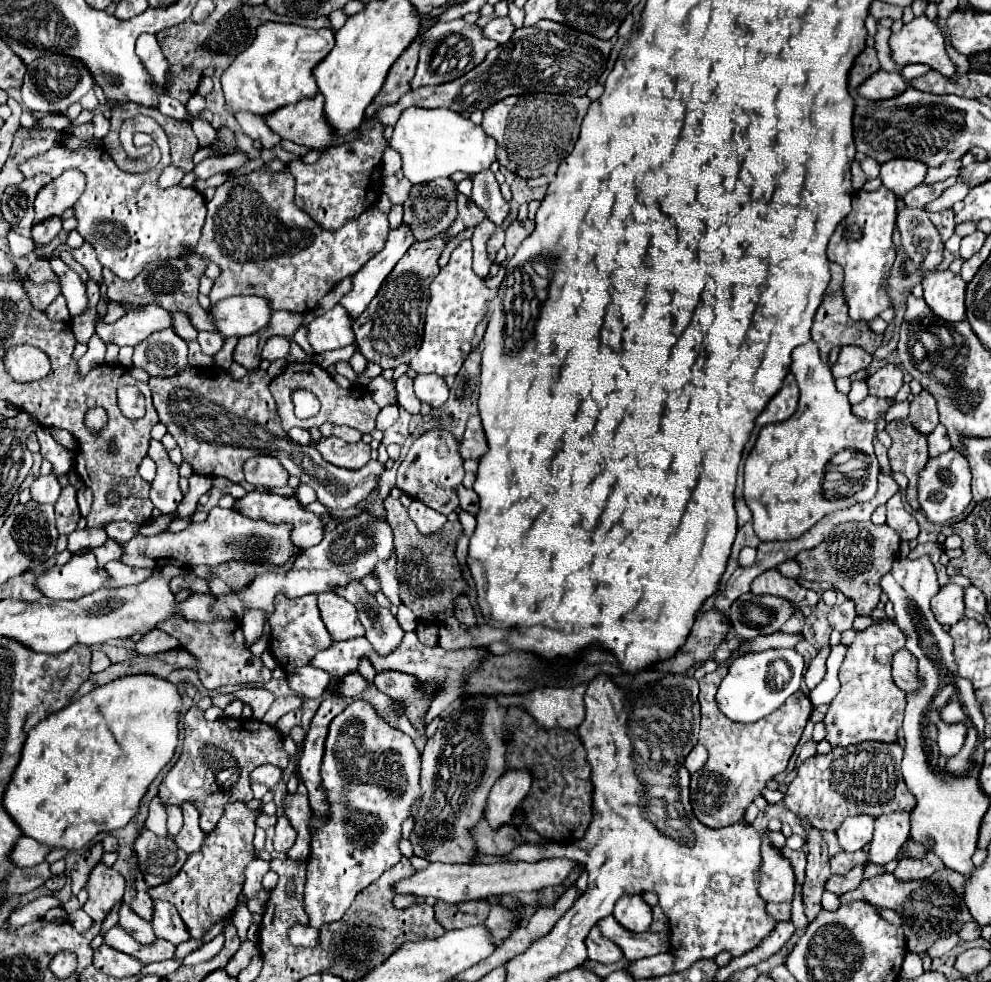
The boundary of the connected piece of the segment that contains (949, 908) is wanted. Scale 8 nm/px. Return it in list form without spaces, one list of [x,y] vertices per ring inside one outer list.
[[[949,869],[935,873],[927,881],[907,881],[907,883],[899,883],[895,879],[895,875],[885,873],[885,875],[877,875],[873,879],[865,879],[859,885],[859,889],[841,895],[839,901],[841,903],[865,901],[879,909],[897,911],[903,919],[907,949],[911,953],[919,955],[919,953],[927,951],[937,939],[953,935],[955,931],[959,931],[959,927],[963,923],[971,921],[971,915],[967,915],[967,909],[963,905],[963,881],[965,881],[965,877],[961,873],[955,873]]]

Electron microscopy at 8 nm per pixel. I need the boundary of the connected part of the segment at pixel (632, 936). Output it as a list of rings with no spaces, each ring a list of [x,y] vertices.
[[[605,917],[601,923],[601,933],[611,939],[621,951],[623,957],[629,961],[637,961],[643,957],[651,957],[657,953],[667,953],[669,951],[669,933],[665,931],[665,941],[663,935],[659,933],[631,933],[623,929],[613,917]]]

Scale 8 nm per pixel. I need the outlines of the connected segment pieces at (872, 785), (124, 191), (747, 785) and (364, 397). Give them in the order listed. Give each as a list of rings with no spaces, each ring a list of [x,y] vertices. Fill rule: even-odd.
[[[865,741],[849,747],[835,747],[827,755],[815,755],[803,761],[797,767],[795,779],[789,783],[787,793],[785,793],[785,805],[791,813],[797,817],[805,817],[813,827],[819,831],[835,831],[847,817],[855,815],[871,815],[871,817],[881,817],[887,813],[895,811],[907,811],[911,813],[915,807],[915,797],[909,793],[903,775],[901,775],[901,757],[903,749],[897,743],[875,743],[875,741]]]
[[[159,127],[159,149],[161,149],[161,161],[147,173],[139,173],[139,175],[121,171],[115,165],[115,161],[109,157],[109,153],[105,153],[103,147],[99,147],[99,145],[67,149],[61,143],[53,145],[47,153],[35,155],[35,157],[27,159],[25,163],[21,163],[19,171],[25,177],[33,177],[35,173],[47,173],[51,177],[59,177],[65,169],[71,169],[71,167],[83,171],[87,185],[85,185],[83,195],[73,205],[73,213],[77,217],[77,231],[85,241],[89,241],[95,247],[97,259],[103,267],[111,269],[121,279],[133,279],[135,275],[139,275],[143,271],[143,265],[147,265],[151,261],[163,261],[169,257],[177,257],[185,247],[193,247],[201,237],[201,229],[203,229],[203,221],[205,221],[207,209],[205,209],[205,199],[199,191],[195,191],[193,187],[183,189],[179,185],[169,187],[169,189],[157,187],[157,179],[159,179],[163,167],[167,167],[171,161],[167,135],[161,131],[161,127]]]
[[[719,665],[713,673],[699,679],[699,703],[701,703],[701,735],[699,743],[709,751],[707,765],[691,775],[691,807],[705,827],[725,827],[743,821],[745,809],[761,793],[765,783],[785,771],[795,745],[811,715],[811,701],[805,691],[793,693],[775,713],[755,721],[737,723],[727,719],[717,703],[715,693],[721,679],[727,675],[727,667]]]
[[[289,363],[287,369],[275,377],[271,381],[271,393],[275,397],[275,405],[277,405],[277,415],[281,419],[281,427],[285,431],[289,431],[291,427],[301,427],[301,429],[311,429],[311,427],[319,427],[323,423],[333,423],[333,425],[347,425],[347,427],[353,427],[361,433],[371,433],[375,429],[375,419],[381,411],[381,407],[373,401],[371,393],[365,389],[365,387],[351,387],[351,389],[341,389],[333,379],[331,375],[315,365],[315,363]],[[297,389],[307,389],[311,391],[319,403],[321,403],[321,409],[315,417],[311,419],[297,419],[295,413],[293,413],[293,401],[291,401],[291,391],[297,391]]]

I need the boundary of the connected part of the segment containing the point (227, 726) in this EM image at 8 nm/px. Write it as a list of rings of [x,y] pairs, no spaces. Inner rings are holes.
[[[191,707],[185,713],[183,727],[185,727],[185,741],[181,747],[181,757],[169,769],[163,783],[159,785],[159,797],[163,803],[173,803],[173,805],[181,805],[183,801],[195,803],[201,813],[199,827],[205,833],[215,829],[219,817],[223,815],[225,801],[253,799],[249,773],[255,767],[263,763],[271,763],[284,770],[290,761],[290,757],[283,749],[281,733],[275,727],[257,719],[237,721],[237,719],[221,717],[211,723],[211,721],[205,721],[203,711],[199,711],[197,707]]]

